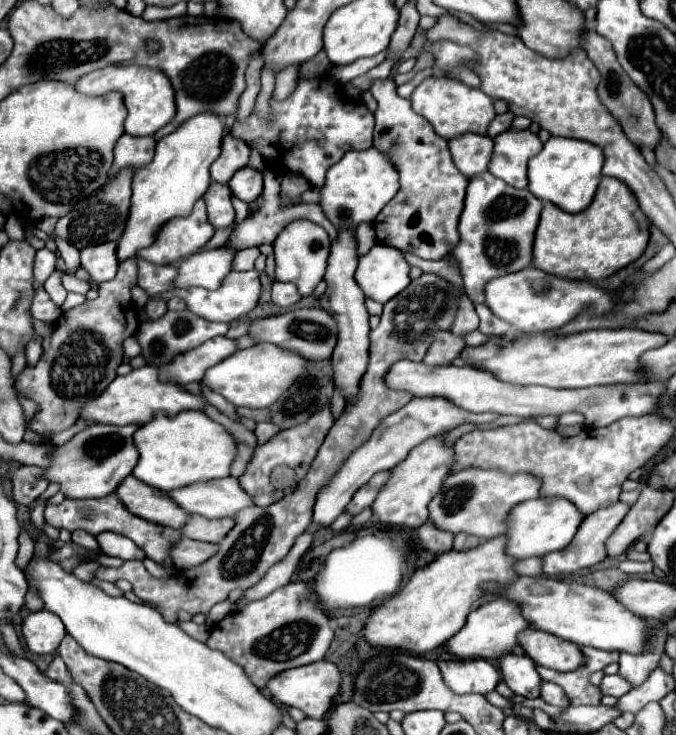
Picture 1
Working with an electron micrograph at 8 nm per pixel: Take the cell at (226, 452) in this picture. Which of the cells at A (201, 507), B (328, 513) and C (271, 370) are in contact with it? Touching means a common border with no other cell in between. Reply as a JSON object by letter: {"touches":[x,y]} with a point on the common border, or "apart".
{"A":{"touches":[199,482]},"B":"apart","C":"apart"}

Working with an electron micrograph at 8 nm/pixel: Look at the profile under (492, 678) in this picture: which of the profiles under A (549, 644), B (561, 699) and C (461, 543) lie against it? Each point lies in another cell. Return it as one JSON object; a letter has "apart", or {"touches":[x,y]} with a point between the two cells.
{"A":"apart","B":"apart","C":"apart"}

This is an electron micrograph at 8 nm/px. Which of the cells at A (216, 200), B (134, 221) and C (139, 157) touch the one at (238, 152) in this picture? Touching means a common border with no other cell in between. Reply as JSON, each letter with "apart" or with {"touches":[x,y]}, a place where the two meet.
{"A":{"touches":[218,182]},"B":{"touches":[216,157]},"C":"apart"}

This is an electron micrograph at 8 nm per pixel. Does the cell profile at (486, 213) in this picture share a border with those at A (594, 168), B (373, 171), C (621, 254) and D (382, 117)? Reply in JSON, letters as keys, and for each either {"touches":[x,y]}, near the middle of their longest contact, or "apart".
{"A":{"touches":[535,195]},"B":"apart","C":{"touches":[534,234]},"D":{"touches":[459,217]}}

